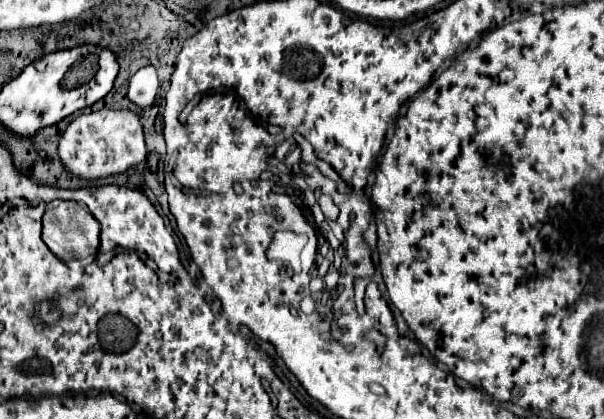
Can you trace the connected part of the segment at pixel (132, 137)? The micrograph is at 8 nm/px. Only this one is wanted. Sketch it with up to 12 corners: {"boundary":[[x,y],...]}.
{"boundary":[[102,108],[62,134],[58,156],[86,180],[146,158],[136,112]]}

